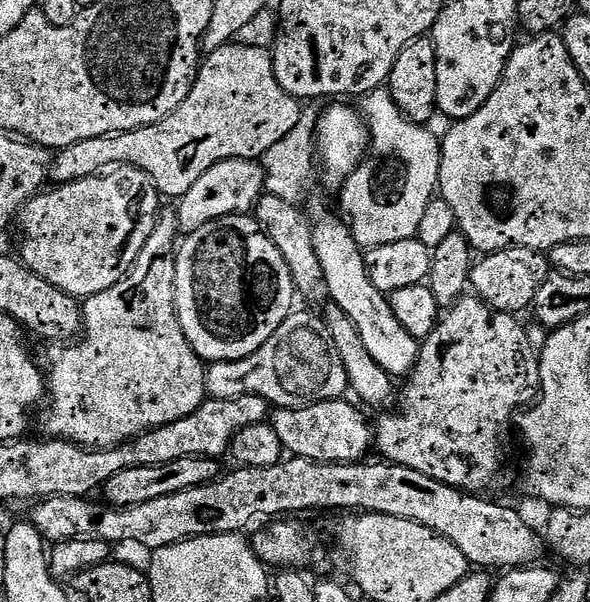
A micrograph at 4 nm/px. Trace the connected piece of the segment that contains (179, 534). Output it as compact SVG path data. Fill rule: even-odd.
M290 456L275 467L239 467L233 477L227 475L210 485L165 495L163 499L126 509L115 509L100 500L84 497L47 497L32 506L31 523L49 543L75 539L99 539L110 543L134 541L148 551L156 551L180 541L190 541L193 537L214 537L224 533L241 535L246 532L244 529L256 530L282 515L301 515L297 513L309 513L312 509L345 509L341 511L382 513L419 523L455 543L473 567L508 571L532 567L542 560L542 534L525 525L515 510L484 501L484 496L439 483L423 475L423 471L411 471L411 467L369 464L336 465Z

